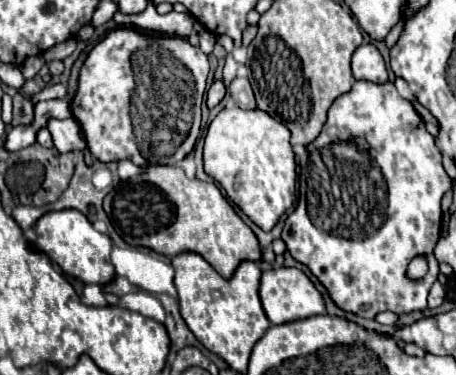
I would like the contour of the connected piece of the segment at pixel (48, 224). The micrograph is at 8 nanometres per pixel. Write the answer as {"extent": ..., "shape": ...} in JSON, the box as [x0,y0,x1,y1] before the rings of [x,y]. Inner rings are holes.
{"extent":[30,209,114,285],"shape":[[[62,209],[62,211],[50,211],[44,213],[34,223],[36,239],[30,243],[36,251],[46,253],[66,275],[78,277],[84,283],[96,283],[106,285],[114,277],[114,265],[110,263],[110,249],[112,241],[108,235],[98,233],[92,223],[76,209]]]}

